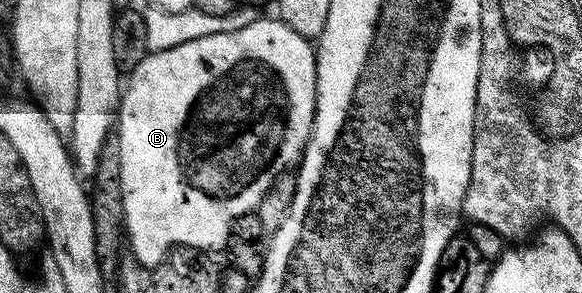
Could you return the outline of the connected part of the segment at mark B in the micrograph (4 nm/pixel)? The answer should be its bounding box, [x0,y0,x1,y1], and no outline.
[117,18,316,269]

